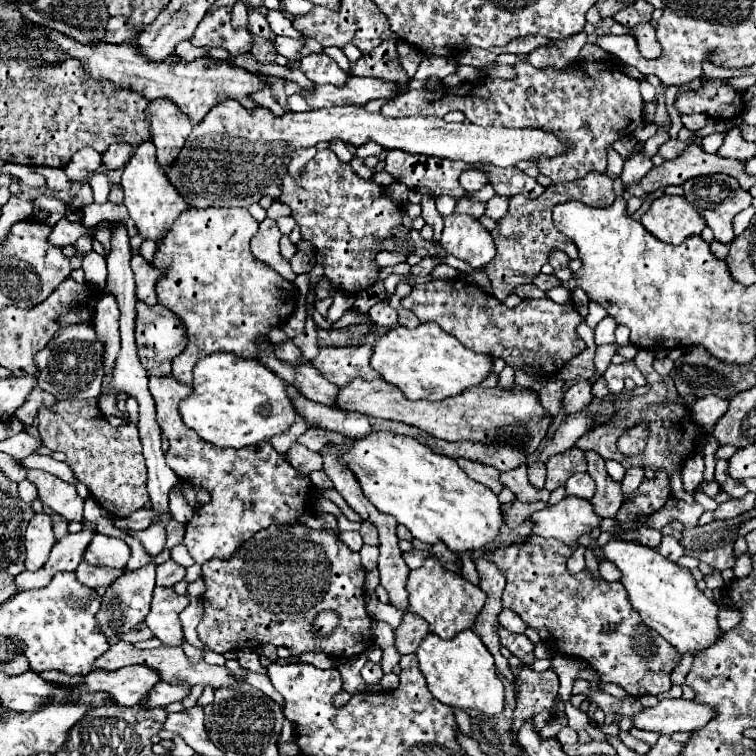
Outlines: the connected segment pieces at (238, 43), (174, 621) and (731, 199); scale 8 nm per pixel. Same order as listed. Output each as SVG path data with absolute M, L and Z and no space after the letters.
M227 8L209 10L189 40L195 48L225 48L233 56L253 48L253 36L245 28L235 30L231 26L231 10Z
M155 588L151 612L145 618L145 624L165 646L181 646L183 630L181 630L179 614L187 606L189 606L189 598L177 594L173 588Z
M713 174L713 176L701 176L701 178L693 178L691 182L685 182L683 184L683 190L685 190L685 198L697 206L697 210L701 212L701 216L707 220L707 226L713 230L715 234L715 240L721 242L721 244L729 244L735 236L733 236L733 228L731 228L731 222L733 222L733 216L739 214L741 210L749 208L751 204L751 194L741 190L739 182L731 176L725 176L725 174Z

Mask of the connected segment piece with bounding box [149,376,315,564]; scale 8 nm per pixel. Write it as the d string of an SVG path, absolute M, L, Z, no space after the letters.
M149 376L149 392L157 406L157 422L169 440L169 450L165 454L167 466L181 480L187 480L193 486L205 488L211 494L211 502L205 506L199 506L195 510L193 518L187 522L187 532L183 538L183 544L187 546L191 558L197 564L203 564L215 556L229 558L245 540L249 540L259 530L263 530L271 524L297 524L297 518L301 514L309 512L307 502L315 494L315 488L313 488L309 476L295 470L267 440L261 444L241 448L241 450L225 450L225 448L209 446L209 442L201 440L191 428L187 428L183 424L183 420L179 418L179 412L177 412L179 400L183 400L185 396L191 394L191 386L179 384L173 376Z

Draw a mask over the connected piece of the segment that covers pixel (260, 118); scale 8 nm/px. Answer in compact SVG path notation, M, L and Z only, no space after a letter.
M225 100L215 106L203 122L193 126L193 132L177 162L165 170L165 174L193 208L247 208L263 196L273 196L275 200L279 198L279 182L287 172L293 150L317 146L319 142L331 142L333 138L355 148L375 142L387 150L463 160L467 164L489 162L499 168L515 166L521 160L535 160L539 156L553 158L553 154L557 156L567 150L565 144L561 144L553 134L531 128L481 128L471 122L449 124L435 116L385 118L381 112L367 112L359 106L333 106L305 114L291 112L275 118L267 108L255 108L249 112L239 102Z

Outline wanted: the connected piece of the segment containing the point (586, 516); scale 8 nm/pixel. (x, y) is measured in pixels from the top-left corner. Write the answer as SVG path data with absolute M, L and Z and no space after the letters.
M577 496L563 498L555 506L545 506L545 510L539 510L529 520L533 522L533 534L565 544L575 544L579 536L595 530L601 522L591 502Z

